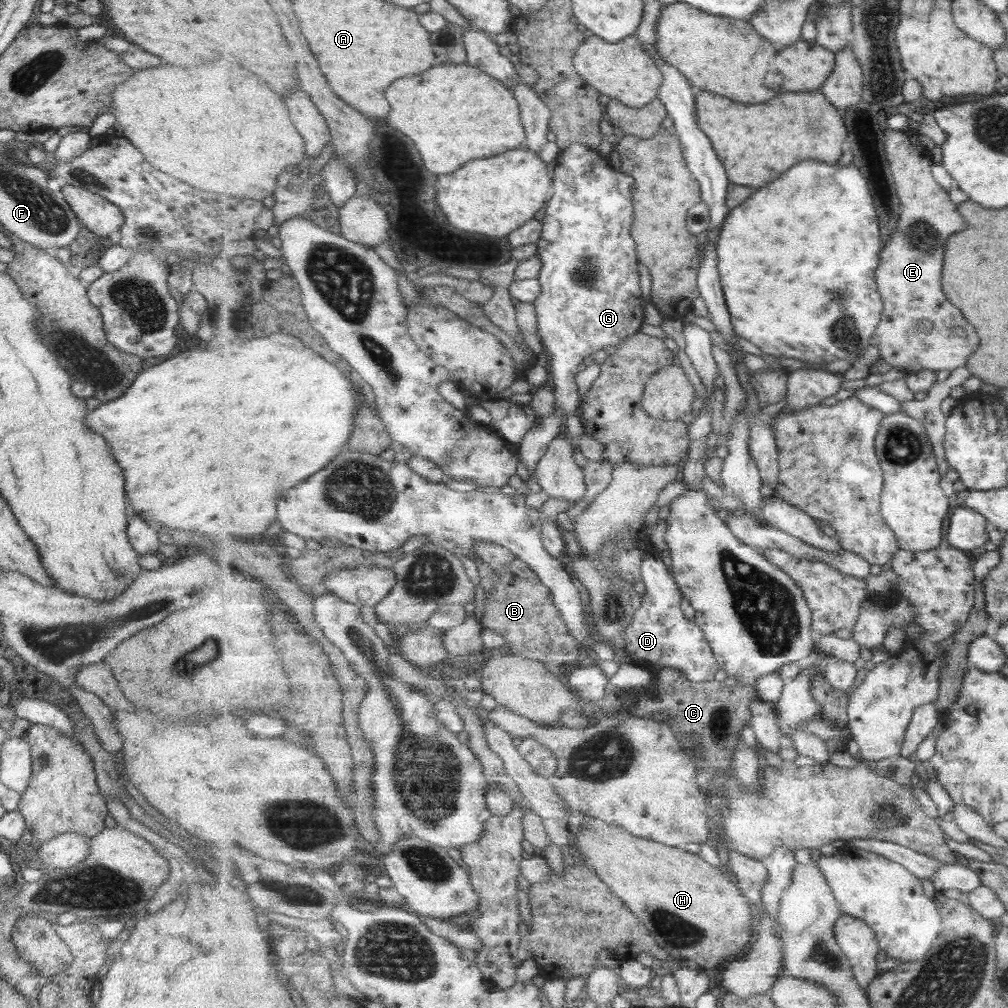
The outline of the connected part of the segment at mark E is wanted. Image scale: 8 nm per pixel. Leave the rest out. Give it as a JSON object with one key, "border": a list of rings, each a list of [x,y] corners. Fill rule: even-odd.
{"border":[[[886,129],[885,146],[890,169],[903,212],[897,232],[884,247],[876,276],[884,302],[882,322],[875,331],[872,346],[879,350],[879,358],[893,368],[907,373],[922,370],[949,370],[966,366],[969,356],[979,348],[981,340],[973,324],[969,324],[959,308],[953,306],[942,287],[945,244],[955,232],[967,228],[958,204],[949,200],[949,194],[937,184],[931,172],[929,152],[921,146],[919,134],[911,130]],[[929,320],[935,326],[930,333],[921,334],[918,324]],[[955,328],[965,328],[965,337],[955,334]]]}

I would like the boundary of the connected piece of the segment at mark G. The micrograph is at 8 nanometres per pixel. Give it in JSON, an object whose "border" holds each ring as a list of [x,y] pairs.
{"border":[[[574,142],[570,147],[560,151],[559,156],[550,165],[552,169],[552,175],[554,179],[554,193],[552,198],[548,201],[545,209],[545,216],[543,217],[543,230],[541,233],[541,238],[536,242],[538,244],[538,256],[542,260],[542,269],[539,273],[539,280],[541,283],[541,294],[535,300],[534,305],[538,311],[538,333],[542,337],[543,344],[546,346],[545,351],[548,354],[548,369],[552,373],[552,384],[554,387],[554,396],[556,399],[557,410],[548,416],[539,418],[536,420],[535,424],[532,426],[530,432],[523,438],[522,443],[519,446],[519,459],[525,461],[527,469],[531,473],[536,472],[538,468],[538,463],[546,456],[547,450],[549,450],[551,444],[556,440],[557,436],[562,434],[562,430],[565,429],[564,425],[566,418],[568,416],[575,416],[577,412],[577,406],[579,406],[579,390],[576,389],[575,378],[579,374],[579,364],[593,356],[597,351],[614,346],[615,349],[619,348],[619,345],[627,340],[630,336],[635,336],[645,320],[645,305],[646,301],[641,290],[640,283],[640,270],[638,265],[638,248],[636,245],[636,240],[631,234],[631,227],[634,223],[634,184],[635,179],[628,174],[625,174],[621,169],[615,170],[611,167],[609,160],[601,158],[599,156],[599,151],[589,148],[586,144],[582,142]]]}

